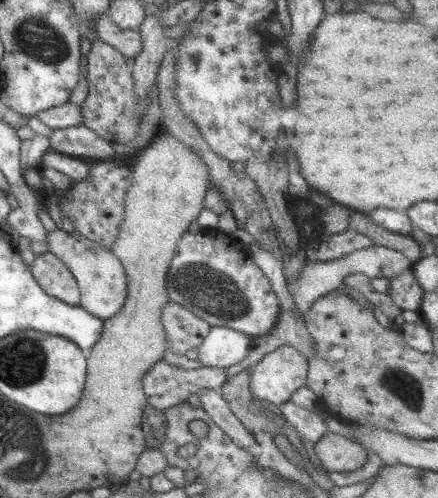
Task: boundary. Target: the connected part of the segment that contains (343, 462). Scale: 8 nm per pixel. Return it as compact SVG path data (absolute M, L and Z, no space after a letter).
M328 432L314 443L314 456L326 471L350 472L361 469L367 463L367 452L349 438Z

